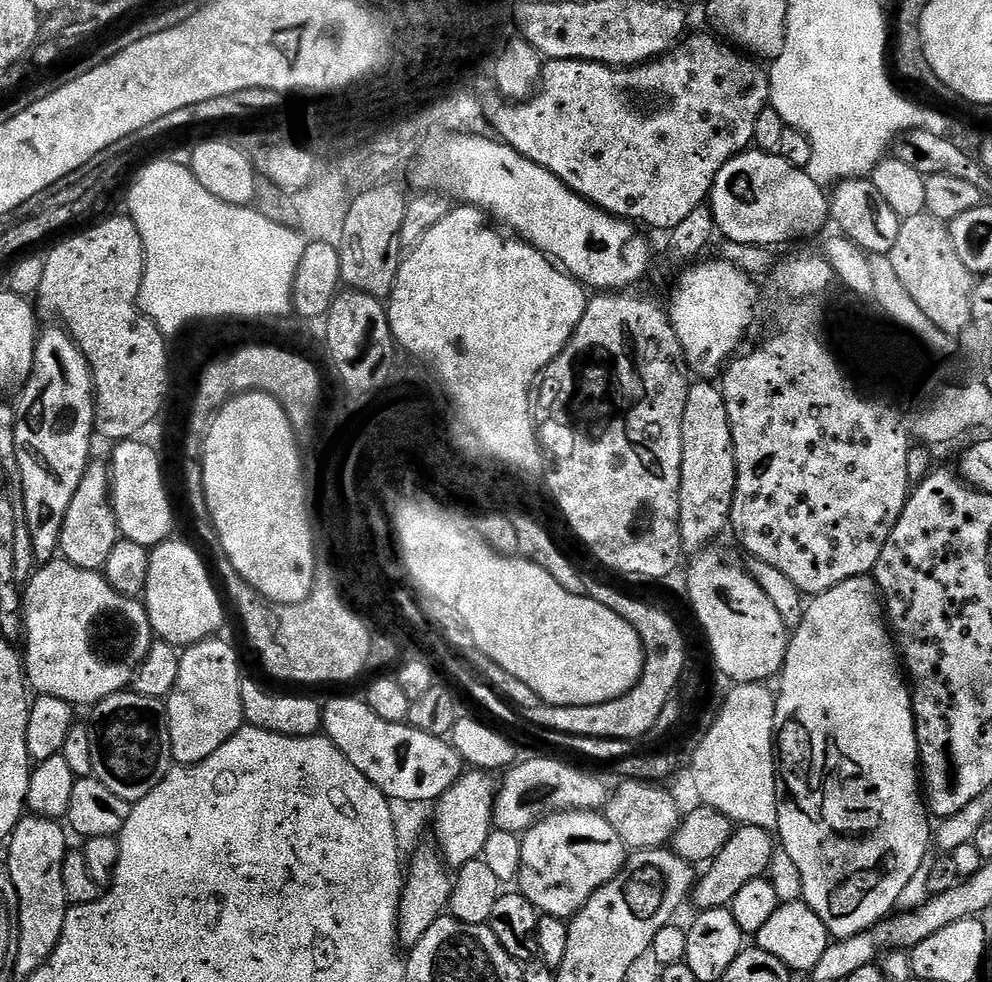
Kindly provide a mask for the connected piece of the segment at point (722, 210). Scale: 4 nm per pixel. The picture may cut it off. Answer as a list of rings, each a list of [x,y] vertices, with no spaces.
[[[748,148],[723,164],[715,176],[708,206],[719,235],[731,244],[779,247],[780,244],[816,235],[831,217],[831,203],[823,185],[810,178],[807,169],[791,166],[779,153]]]

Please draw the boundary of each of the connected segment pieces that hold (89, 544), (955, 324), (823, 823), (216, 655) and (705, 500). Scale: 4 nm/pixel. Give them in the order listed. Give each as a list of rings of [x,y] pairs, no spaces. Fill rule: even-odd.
[[[89,463],[82,482],[78,482],[78,490],[74,490],[70,510],[66,510],[66,522],[62,522],[59,555],[79,568],[100,570],[110,558],[110,550],[114,550],[121,540],[116,511],[112,508],[109,465]]]
[[[925,212],[922,215],[905,217],[900,224],[898,239],[889,256],[901,279],[902,286],[913,296],[934,326],[953,340],[967,334],[974,324],[972,289],[974,277],[954,251],[953,239],[949,236],[947,223]]]
[[[871,575],[866,576],[855,576],[850,578],[846,582],[842,582],[838,586],[834,586],[830,590],[826,590],[820,596],[811,597],[807,601],[804,610],[804,620],[797,626],[791,633],[788,642],[788,653],[784,659],[784,670],[778,677],[778,683],[780,683],[780,692],[778,688],[778,695],[776,696],[776,727],[779,729],[778,732],[778,772],[782,777],[782,788],[788,791],[788,796],[792,799],[792,804],[788,802],[781,803],[780,805],[780,817],[776,823],[778,833],[780,832],[780,840],[782,843],[782,850],[786,854],[790,854],[790,858],[794,858],[794,866],[798,866],[798,874],[802,874],[802,890],[804,895],[802,897],[803,903],[810,905],[814,910],[814,914],[818,914],[818,918],[822,918],[822,922],[828,927],[829,937],[835,938],[836,940],[845,940],[851,936],[857,936],[863,932],[868,931],[876,924],[880,923],[881,920],[885,919],[896,908],[898,902],[898,894],[902,894],[902,889],[910,883],[910,878],[914,877],[917,873],[918,867],[922,866],[924,860],[929,859],[930,853],[928,853],[928,844],[933,843],[934,840],[934,828],[930,821],[930,812],[926,807],[925,801],[922,799],[922,776],[918,769],[921,767],[920,763],[920,743],[916,737],[916,715],[912,713],[912,693],[910,691],[909,681],[906,679],[905,673],[902,671],[901,661],[898,659],[897,649],[894,647],[893,637],[890,635],[889,625],[885,620],[886,612],[882,607],[882,597],[876,587],[876,581]]]
[[[220,639],[189,644],[181,651],[178,682],[166,697],[172,758],[180,766],[210,758],[222,742],[230,742],[236,731],[246,724],[242,710],[240,664],[236,661],[235,650]]]
[[[689,383],[686,410],[682,414],[682,474],[678,510],[680,511],[680,546],[688,554],[705,551],[723,534],[724,528],[726,532],[732,518],[732,499],[736,489],[736,455],[730,430],[730,418],[726,414],[724,393],[717,385],[715,388],[712,384],[715,383]]]

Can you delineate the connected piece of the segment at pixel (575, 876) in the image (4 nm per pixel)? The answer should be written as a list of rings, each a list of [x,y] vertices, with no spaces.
[[[596,810],[552,812],[523,833],[520,845],[522,846],[522,866],[518,877],[520,895],[526,897],[537,912],[563,921],[580,912],[582,906],[586,906],[586,902],[599,888],[609,884],[624,867],[626,859],[622,838],[618,838],[614,826],[610,826],[607,818]]]

